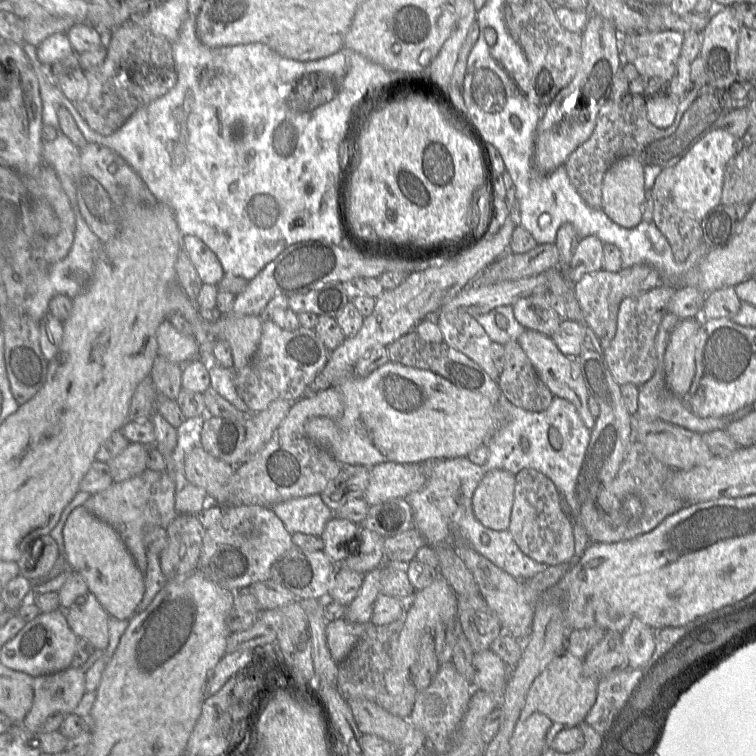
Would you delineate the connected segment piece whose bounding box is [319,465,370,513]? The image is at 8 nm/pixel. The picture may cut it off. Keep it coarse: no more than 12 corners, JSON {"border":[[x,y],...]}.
{"border":[[342,465],[319,494],[335,513],[363,498],[370,468]]}

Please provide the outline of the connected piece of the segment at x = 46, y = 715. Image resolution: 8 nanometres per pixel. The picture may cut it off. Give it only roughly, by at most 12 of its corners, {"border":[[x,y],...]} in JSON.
{"border":[[69,667],[34,677],[21,724],[37,736],[58,731],[86,692]]}

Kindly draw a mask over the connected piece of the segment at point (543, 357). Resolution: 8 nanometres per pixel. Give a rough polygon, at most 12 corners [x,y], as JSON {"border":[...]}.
{"border":[[526,329],[517,342],[555,397],[571,402],[592,430],[577,358]]}

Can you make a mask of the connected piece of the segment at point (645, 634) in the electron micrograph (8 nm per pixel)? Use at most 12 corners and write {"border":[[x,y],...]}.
{"border":[[633,619],[622,633],[627,668],[646,664],[654,629]]}

